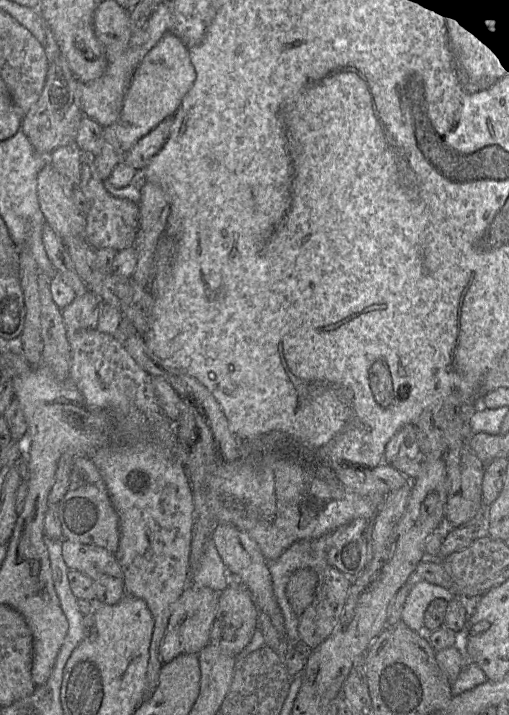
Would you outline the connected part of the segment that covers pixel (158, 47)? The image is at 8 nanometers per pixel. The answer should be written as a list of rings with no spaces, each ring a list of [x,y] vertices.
[[[168,30],[140,62],[126,91],[122,112],[114,123],[120,143],[120,158],[165,118],[174,115],[195,79],[190,47]]]

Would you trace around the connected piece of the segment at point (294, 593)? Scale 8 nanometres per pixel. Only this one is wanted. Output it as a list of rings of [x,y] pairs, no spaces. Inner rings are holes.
[[[301,568],[291,574],[286,586],[286,595],[297,616],[312,603],[317,582],[318,576],[311,568]]]

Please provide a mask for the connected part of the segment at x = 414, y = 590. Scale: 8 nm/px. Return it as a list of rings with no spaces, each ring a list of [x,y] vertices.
[[[419,580],[413,583],[410,593],[406,599],[404,609],[402,611],[402,621],[412,630],[425,633],[428,635],[430,632],[425,631],[424,616],[429,604],[437,598],[443,598],[447,602],[453,600],[455,595],[447,588],[429,583],[424,580]]]

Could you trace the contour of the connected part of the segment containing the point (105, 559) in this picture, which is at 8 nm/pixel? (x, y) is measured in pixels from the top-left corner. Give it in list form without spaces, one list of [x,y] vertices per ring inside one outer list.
[[[63,539],[62,555],[69,569],[80,571],[94,581],[104,575],[124,578],[115,554],[105,548]]]

